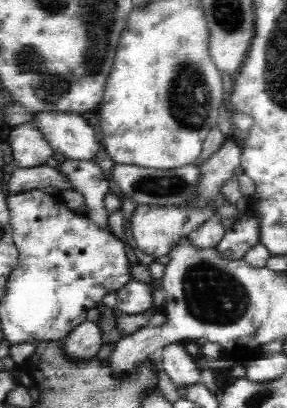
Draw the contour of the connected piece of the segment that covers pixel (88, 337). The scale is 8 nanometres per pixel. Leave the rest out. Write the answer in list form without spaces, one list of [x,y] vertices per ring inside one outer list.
[[[85,320],[75,326],[62,342],[65,352],[68,352],[68,356],[73,360],[93,359],[102,347],[100,326]]]

